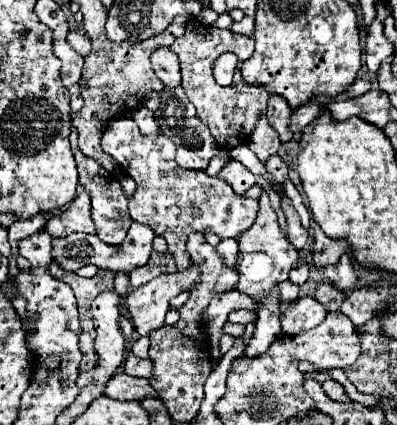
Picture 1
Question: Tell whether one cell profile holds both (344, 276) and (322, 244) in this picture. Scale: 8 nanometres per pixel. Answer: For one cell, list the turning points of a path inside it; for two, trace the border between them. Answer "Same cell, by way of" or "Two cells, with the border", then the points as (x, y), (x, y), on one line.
Two cells, with the border (319, 270), (326, 268), (328, 265), (334, 265), (342, 255), (346, 253), (351, 254)

